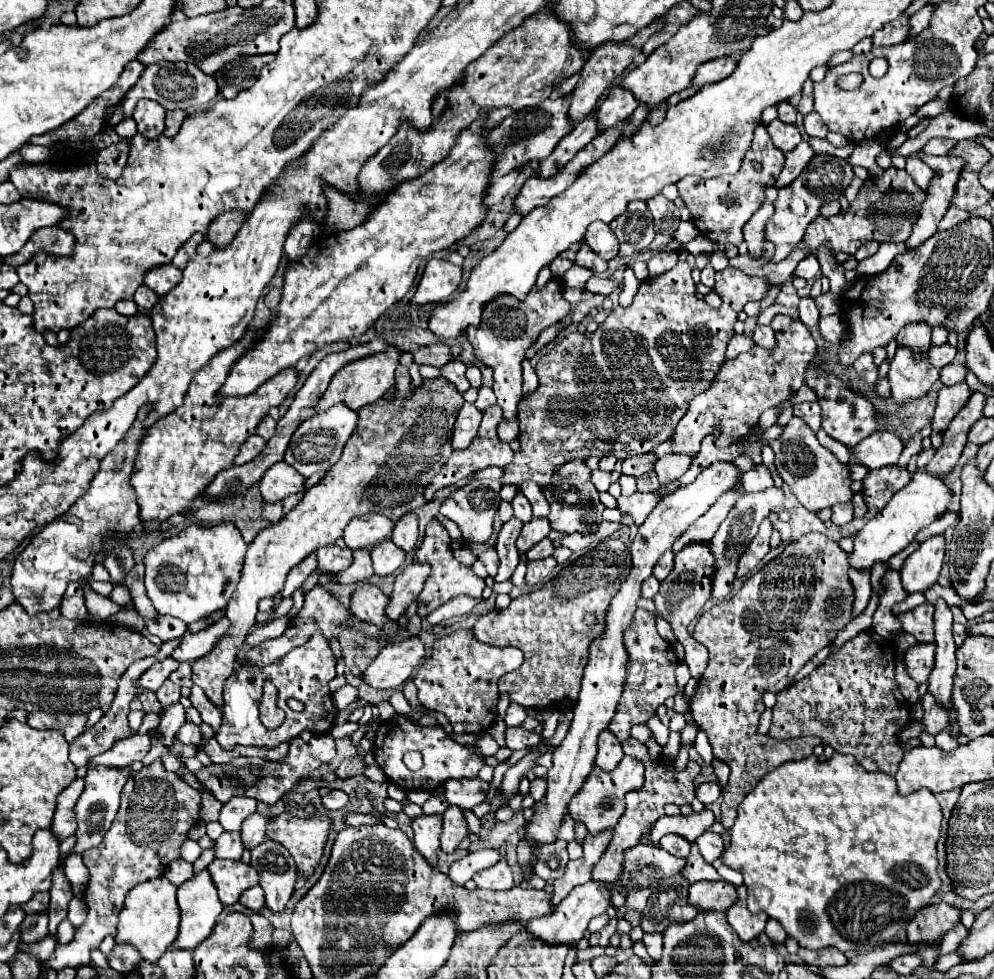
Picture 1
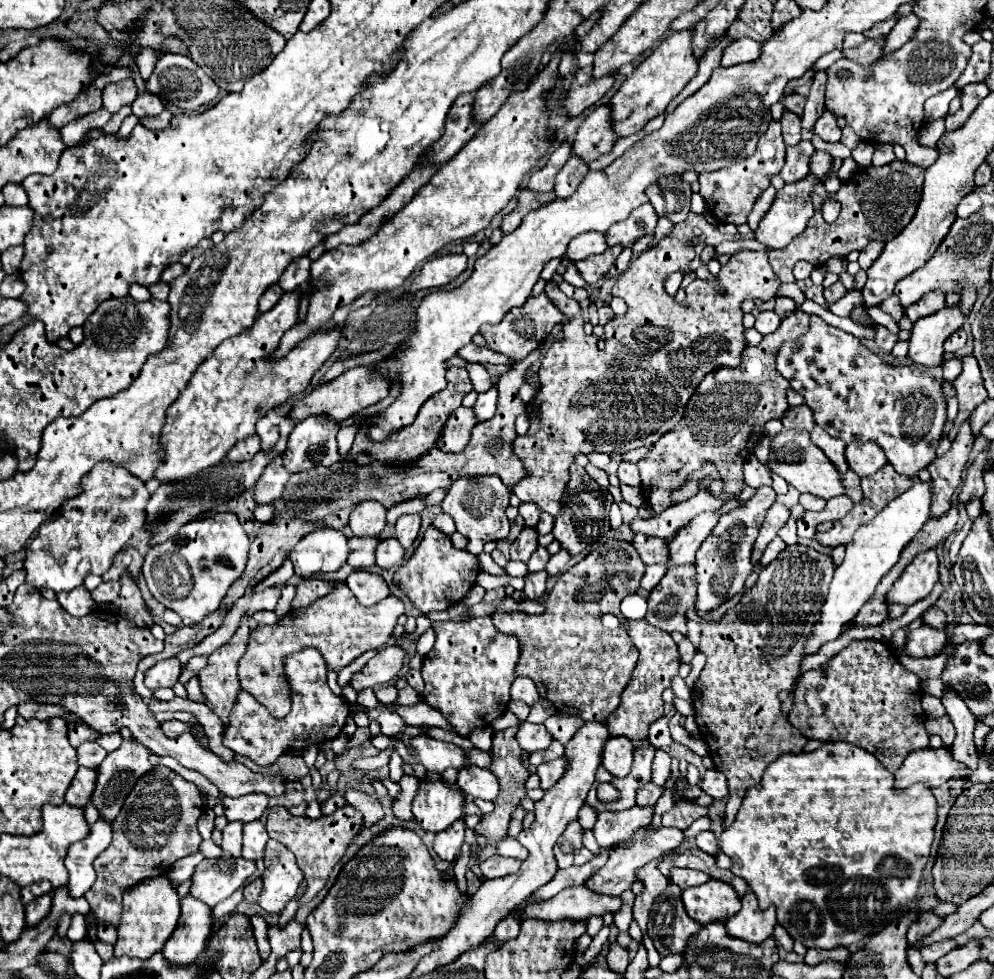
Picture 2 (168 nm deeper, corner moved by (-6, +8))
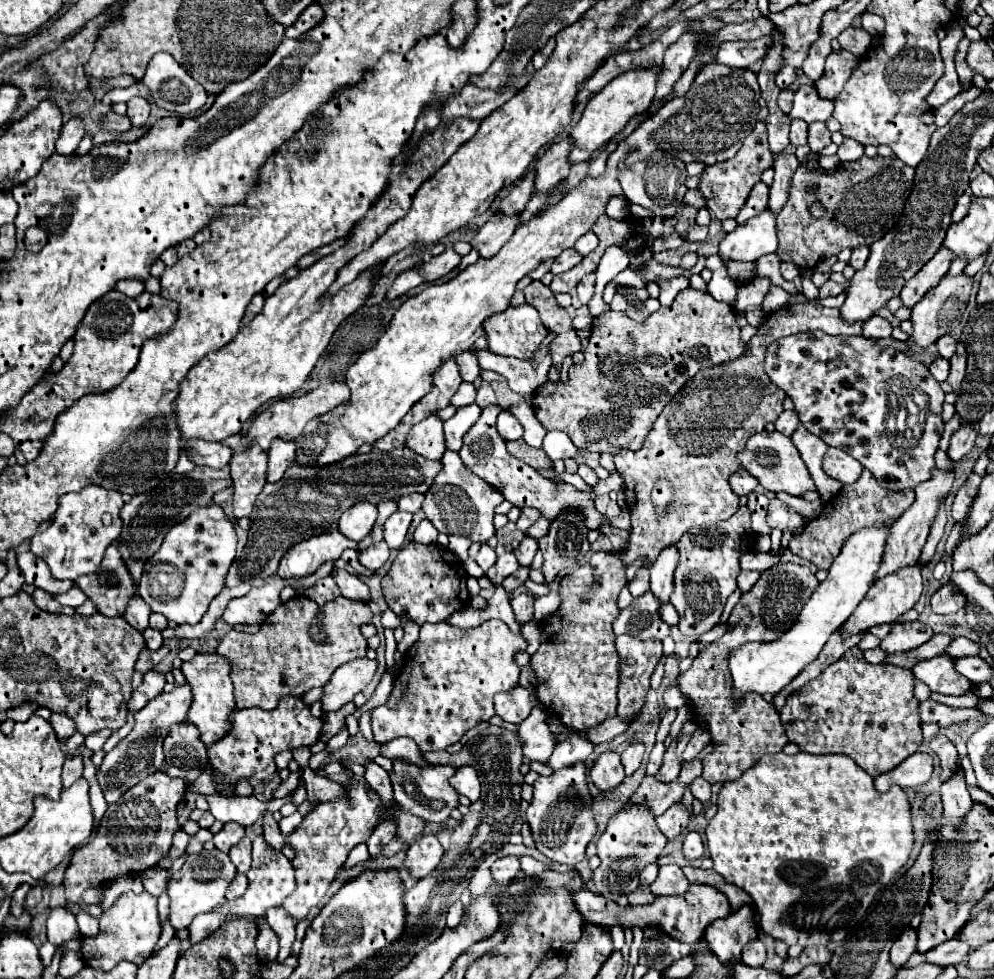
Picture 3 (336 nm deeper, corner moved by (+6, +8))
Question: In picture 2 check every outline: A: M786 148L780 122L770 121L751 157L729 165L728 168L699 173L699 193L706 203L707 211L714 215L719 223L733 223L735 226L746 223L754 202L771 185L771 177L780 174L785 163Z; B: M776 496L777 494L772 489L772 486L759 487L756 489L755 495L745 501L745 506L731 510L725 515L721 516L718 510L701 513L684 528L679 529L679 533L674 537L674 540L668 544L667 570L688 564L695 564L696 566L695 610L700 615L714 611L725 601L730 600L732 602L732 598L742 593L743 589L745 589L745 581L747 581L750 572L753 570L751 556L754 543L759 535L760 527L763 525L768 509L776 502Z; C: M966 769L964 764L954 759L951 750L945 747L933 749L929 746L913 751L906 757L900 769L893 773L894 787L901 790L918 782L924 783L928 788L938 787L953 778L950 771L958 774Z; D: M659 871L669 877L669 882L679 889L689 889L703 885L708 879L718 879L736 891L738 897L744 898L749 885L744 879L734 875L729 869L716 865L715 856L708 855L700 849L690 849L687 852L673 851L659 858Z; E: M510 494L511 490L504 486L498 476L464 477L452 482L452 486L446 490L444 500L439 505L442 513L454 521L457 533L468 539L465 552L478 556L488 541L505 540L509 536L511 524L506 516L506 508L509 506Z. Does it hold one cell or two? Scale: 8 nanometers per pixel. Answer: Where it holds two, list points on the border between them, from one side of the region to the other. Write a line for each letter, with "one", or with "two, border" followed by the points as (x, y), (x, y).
A: one
B: two, border (720, 515), (715, 525), (696, 550), (694, 556), (695, 563)
C: one
D: two, border (669, 876), (668, 872), (673, 867), (687, 867), (705, 872), (710, 878)
E: one

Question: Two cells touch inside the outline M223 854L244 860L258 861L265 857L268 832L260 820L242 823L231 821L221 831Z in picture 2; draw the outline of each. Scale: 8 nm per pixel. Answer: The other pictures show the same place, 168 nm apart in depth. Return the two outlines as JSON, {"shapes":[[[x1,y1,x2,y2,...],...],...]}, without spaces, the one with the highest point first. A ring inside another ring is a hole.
{"shapes":[[[260,820,243,823,243,846,241,856,244,860,258,861,265,857,268,832]],[[231,821,221,831,223,854,234,858,240,858,243,846,243,823,240,821]]]}

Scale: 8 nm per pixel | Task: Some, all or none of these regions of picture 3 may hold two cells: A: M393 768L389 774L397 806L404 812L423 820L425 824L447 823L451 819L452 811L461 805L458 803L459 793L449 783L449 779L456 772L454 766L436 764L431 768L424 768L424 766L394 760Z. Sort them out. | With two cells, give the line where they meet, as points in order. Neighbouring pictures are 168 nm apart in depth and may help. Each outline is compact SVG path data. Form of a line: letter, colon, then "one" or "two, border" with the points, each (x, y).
A: one

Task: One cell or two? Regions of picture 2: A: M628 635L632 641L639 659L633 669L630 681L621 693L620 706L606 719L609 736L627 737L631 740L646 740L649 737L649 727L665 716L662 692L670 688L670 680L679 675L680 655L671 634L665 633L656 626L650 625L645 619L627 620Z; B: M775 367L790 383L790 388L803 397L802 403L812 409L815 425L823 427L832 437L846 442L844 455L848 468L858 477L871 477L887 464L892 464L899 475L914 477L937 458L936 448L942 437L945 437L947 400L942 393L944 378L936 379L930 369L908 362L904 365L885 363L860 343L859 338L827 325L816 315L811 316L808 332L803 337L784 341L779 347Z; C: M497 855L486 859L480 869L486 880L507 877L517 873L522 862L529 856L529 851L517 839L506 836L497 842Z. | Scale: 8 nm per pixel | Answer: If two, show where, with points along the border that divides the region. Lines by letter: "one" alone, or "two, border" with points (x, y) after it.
A: one
B: two, border (847, 444), (853, 440), (872, 440), (885, 454), (887, 463)
C: two, border (497, 855), (518, 858), (523, 861)

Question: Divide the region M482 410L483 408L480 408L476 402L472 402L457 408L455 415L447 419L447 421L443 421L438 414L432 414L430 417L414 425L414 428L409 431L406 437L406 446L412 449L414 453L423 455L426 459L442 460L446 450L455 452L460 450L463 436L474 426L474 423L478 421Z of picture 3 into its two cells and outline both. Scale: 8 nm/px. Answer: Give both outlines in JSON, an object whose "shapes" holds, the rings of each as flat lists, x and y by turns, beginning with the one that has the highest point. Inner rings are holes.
{"shapes":[[[476,402,457,408,454,416,444,422,445,441,447,450,458,452,462,446,463,436,474,423,478,421,483,408]],[[432,414,414,425,406,437,406,446,431,460,442,460,447,450,444,422,438,414]]]}

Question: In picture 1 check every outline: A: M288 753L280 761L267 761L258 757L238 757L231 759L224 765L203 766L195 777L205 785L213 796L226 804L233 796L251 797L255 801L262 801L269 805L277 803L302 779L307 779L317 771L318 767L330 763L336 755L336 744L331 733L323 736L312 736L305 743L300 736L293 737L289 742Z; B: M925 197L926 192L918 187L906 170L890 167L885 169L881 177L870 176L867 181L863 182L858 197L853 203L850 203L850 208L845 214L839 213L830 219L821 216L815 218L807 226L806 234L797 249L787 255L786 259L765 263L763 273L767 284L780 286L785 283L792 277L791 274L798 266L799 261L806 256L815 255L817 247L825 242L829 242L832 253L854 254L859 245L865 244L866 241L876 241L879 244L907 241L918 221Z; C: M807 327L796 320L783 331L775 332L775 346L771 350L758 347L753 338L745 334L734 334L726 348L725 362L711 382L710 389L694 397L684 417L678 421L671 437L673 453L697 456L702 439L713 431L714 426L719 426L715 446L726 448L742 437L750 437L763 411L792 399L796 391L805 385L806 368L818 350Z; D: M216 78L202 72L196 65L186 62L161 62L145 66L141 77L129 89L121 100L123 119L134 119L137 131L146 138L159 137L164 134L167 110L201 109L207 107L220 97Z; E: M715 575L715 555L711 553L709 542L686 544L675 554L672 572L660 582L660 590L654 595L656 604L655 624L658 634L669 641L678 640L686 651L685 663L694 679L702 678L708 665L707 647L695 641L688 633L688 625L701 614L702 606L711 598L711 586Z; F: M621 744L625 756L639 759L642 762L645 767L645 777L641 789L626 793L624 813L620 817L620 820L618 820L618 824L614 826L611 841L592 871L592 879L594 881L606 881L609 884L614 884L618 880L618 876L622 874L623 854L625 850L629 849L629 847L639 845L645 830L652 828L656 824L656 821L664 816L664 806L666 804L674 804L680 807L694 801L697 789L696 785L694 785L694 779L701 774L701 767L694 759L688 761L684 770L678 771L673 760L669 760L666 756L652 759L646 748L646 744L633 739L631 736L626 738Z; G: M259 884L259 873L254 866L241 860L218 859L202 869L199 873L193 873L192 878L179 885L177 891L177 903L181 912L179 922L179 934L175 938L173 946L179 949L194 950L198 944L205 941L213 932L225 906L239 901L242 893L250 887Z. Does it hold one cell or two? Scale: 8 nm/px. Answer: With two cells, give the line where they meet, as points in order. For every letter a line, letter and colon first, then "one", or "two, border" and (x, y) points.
A: one
B: one
C: two, border (755, 345), (740, 353), (725, 362)
D: two, border (167, 109), (156, 100), (142, 98), (133, 108), (131, 118)
E: two, border (656, 615), (662, 617), (670, 625), (675, 639)
F: one
G: two, border (207, 867), (210, 879), (217, 889), (218, 899), (225, 905)

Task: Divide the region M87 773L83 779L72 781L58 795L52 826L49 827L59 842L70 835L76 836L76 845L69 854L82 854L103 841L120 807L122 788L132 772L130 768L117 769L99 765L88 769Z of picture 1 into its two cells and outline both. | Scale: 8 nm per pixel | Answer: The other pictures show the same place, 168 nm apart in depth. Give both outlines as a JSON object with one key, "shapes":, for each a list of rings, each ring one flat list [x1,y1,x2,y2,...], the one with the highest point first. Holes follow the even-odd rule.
{"shapes":[[[99,765,93,769,88,769,87,773,83,778,85,781,84,790,73,808,77,822,76,845,69,854,82,854,82,852,96,847,103,841,104,835,110,829,120,807,122,788,124,788,124,784,132,772,130,768,117,769]],[[82,778,72,781,71,785,58,795,52,826,52,834,59,838,59,842,75,835,77,822,73,813,75,803,77,803,80,794,85,787,85,781]]]}

